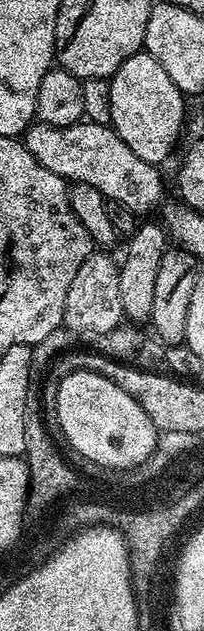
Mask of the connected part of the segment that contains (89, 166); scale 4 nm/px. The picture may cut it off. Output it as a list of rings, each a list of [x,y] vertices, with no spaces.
[[[83,120],[60,127],[35,121],[26,129],[24,141],[28,152],[32,152],[32,156],[48,168],[48,172],[56,172],[70,184],[88,184],[96,188],[103,199],[120,200],[120,204],[132,208],[136,215],[146,216],[162,198],[162,174],[158,171],[161,169],[153,162],[140,160],[140,156],[136,156],[136,152],[120,140],[111,125]]]

